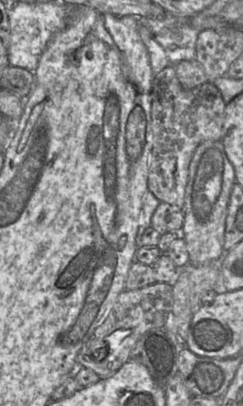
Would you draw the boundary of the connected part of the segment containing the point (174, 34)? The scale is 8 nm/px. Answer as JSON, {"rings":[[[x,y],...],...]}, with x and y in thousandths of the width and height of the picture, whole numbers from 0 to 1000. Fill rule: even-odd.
{"rings":[[[617,42],[568,44],[630,86],[634,96],[675,118],[695,160],[720,160],[753,148],[794,148],[807,140],[807,99],[827,71],[807,71],[741,49],[724,69],[675,67],[663,47]]]}

